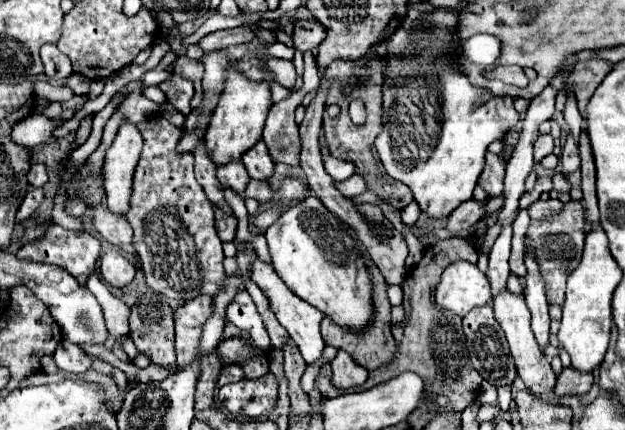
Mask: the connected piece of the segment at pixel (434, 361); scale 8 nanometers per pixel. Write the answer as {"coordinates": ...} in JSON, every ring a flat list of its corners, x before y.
{"coordinates":[[444,239,438,241,436,245,428,247,422,261,418,267,408,275,410,279,410,317,406,321,404,329,404,339,398,345,398,355,396,355,396,365,392,367,392,373,384,373,384,369,378,369,368,375,368,381,362,385,362,389,376,387,378,383,386,383,386,379,394,379,394,375,400,375,404,371,414,371,416,375,422,377,424,381,424,391,426,393,436,393,436,395,446,395,450,399,450,411,462,413,466,407,470,407,476,399,476,393,480,389,482,377,470,363,470,355,466,349,466,339,462,325,436,325,440,321,440,309,434,305,434,289,440,283,442,271,458,261,478,261,478,251,472,241,464,239]]}

